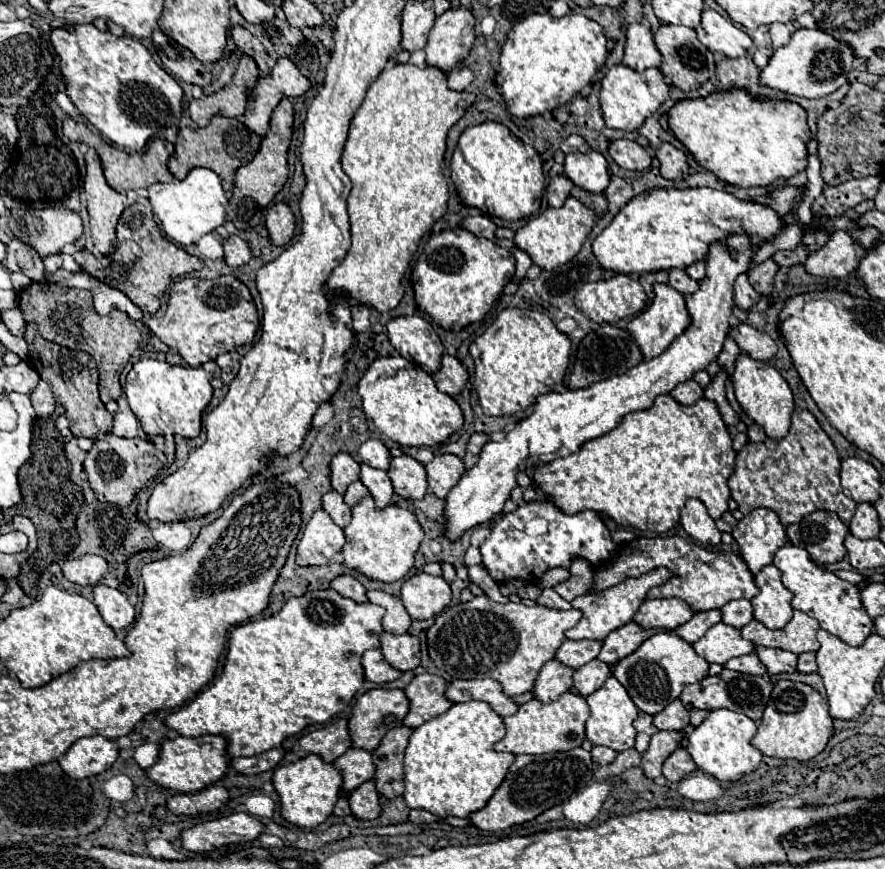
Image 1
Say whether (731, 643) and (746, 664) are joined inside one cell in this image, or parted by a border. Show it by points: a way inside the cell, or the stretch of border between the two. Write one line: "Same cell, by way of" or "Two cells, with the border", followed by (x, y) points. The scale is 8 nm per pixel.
Two cells, with the border (724, 666), (725, 663), (729, 661), (729, 659), (743, 657), (743, 655), (749, 655), (749, 653), (756, 652)

